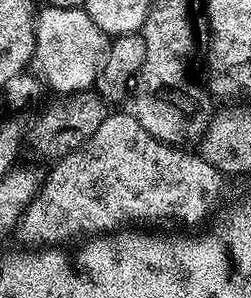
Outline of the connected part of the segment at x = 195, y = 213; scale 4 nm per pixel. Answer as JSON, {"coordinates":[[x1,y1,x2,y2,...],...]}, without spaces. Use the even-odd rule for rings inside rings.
{"coordinates":[[109,112,107,119,102,123,102,127,98,127,98,131,94,131,94,135,90,135,90,139,84,144,81,149,75,149,72,153,65,153,63,157,55,162,56,165,52,169,52,174,49,175,47,181,43,182,41,191,37,196,35,203,29,207,27,213,22,218,23,228,36,229,38,236,44,240,44,243,64,243,67,237,72,237,75,233,88,233,84,235,104,235,109,231,119,230,127,221,144,221,147,217,177,217,178,220,184,221,190,219,192,221,200,218,206,205,211,201,212,196,220,187,222,174,210,163,206,163,203,156,197,152,187,153,187,148,177,147,175,145,167,145,165,141,154,139,154,135,150,135,150,131,146,131,146,127,142,127,142,123,138,123,138,119,131,112,116,113]]}

